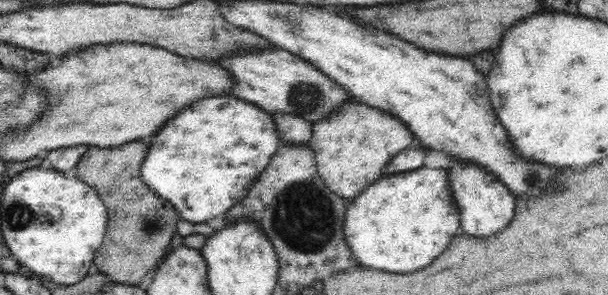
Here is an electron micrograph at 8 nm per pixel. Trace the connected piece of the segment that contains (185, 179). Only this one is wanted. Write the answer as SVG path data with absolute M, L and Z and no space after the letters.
M232 94L210 95L182 107L152 142L148 140L150 148L140 174L144 184L168 201L181 219L200 224L226 214L240 202L252 178L264 170L281 144L269 112Z

